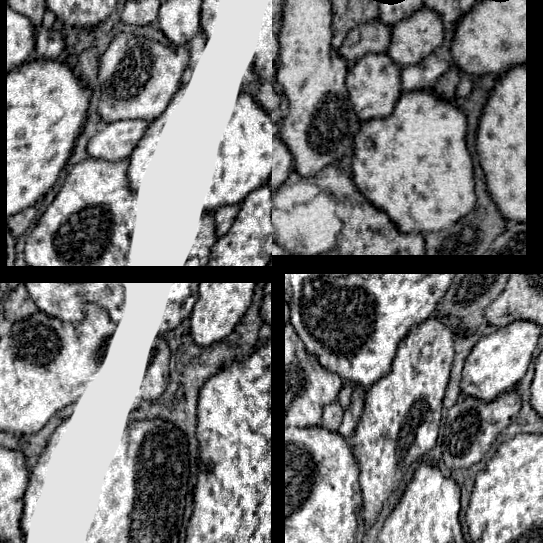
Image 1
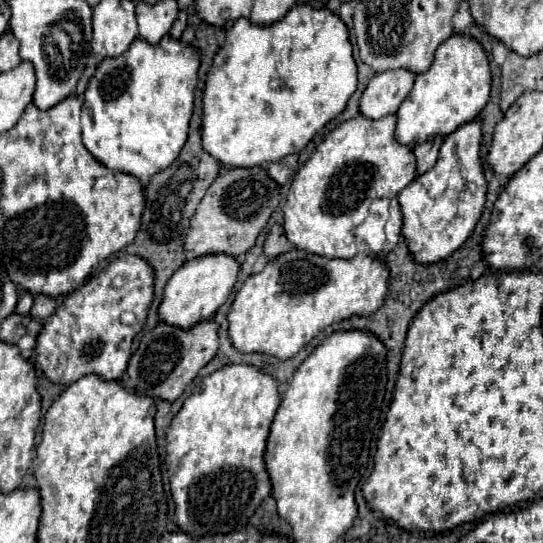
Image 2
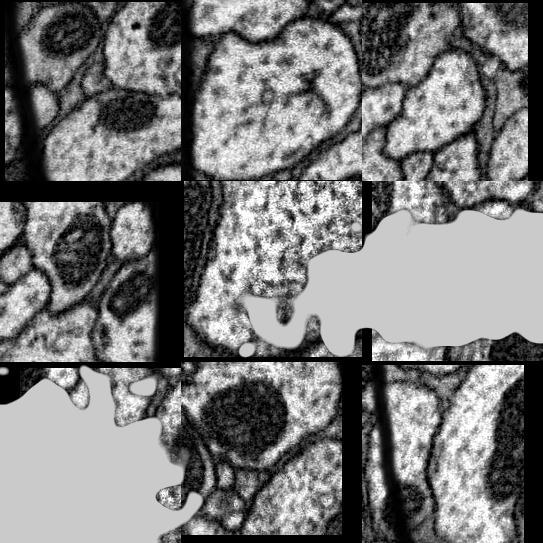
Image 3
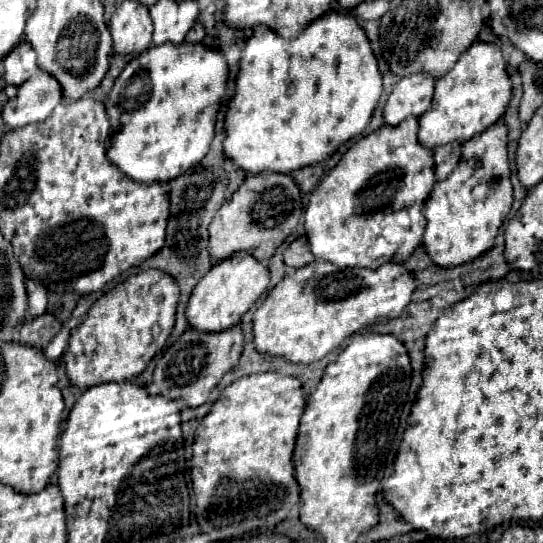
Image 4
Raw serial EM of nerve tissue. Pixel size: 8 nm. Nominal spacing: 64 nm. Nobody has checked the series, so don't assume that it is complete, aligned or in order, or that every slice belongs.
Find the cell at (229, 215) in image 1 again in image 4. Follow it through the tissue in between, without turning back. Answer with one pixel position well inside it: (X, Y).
(446, 158)

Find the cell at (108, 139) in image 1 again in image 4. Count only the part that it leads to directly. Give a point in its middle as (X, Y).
(414, 94)

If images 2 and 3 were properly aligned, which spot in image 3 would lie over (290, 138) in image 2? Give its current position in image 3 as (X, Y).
(280, 156)

